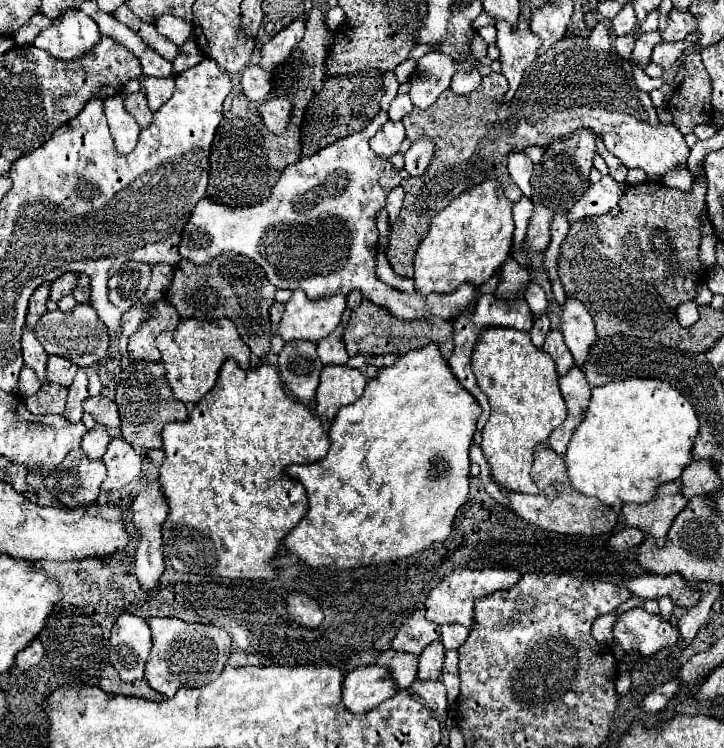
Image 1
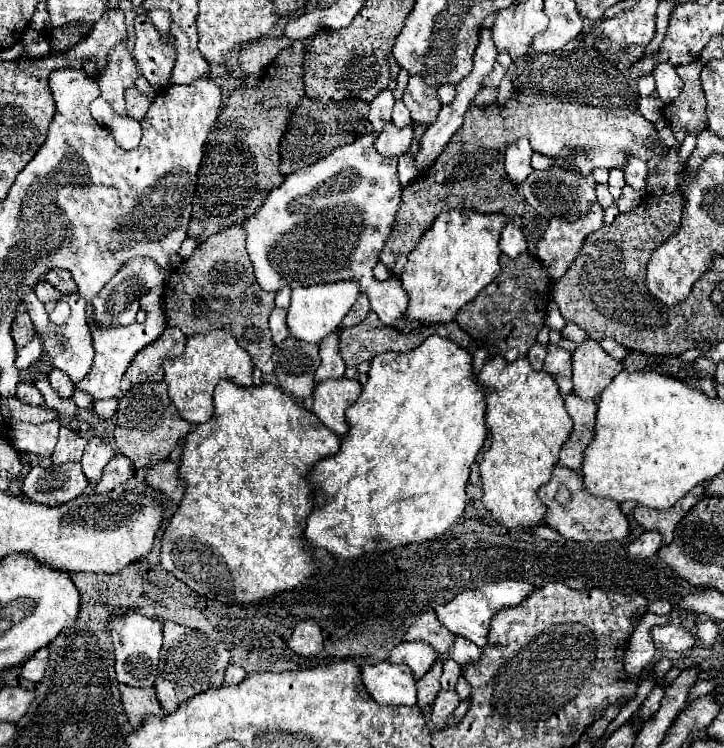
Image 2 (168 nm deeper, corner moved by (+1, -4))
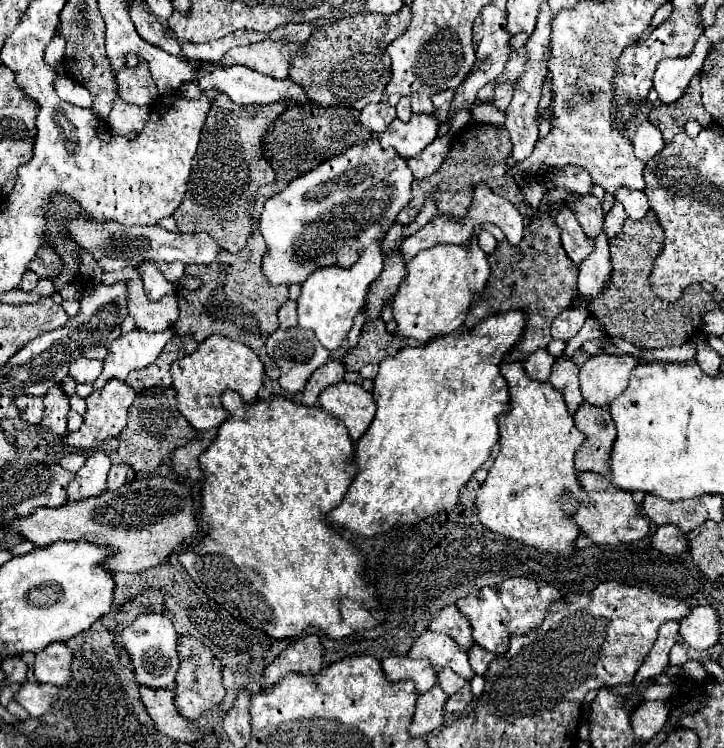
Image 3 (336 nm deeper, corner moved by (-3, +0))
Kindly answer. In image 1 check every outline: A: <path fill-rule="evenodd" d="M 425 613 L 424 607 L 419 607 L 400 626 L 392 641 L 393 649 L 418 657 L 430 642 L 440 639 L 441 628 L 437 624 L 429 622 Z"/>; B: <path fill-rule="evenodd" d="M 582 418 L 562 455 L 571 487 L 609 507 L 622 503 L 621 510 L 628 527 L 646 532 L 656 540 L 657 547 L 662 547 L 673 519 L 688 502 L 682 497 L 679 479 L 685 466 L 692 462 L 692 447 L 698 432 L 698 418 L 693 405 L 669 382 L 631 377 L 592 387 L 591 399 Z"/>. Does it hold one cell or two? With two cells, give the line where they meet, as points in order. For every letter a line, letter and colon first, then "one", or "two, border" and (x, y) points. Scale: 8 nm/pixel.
A: one
B: two, border (678, 480), (660, 484), (647, 502), (641, 504), (628, 502), (623, 505)

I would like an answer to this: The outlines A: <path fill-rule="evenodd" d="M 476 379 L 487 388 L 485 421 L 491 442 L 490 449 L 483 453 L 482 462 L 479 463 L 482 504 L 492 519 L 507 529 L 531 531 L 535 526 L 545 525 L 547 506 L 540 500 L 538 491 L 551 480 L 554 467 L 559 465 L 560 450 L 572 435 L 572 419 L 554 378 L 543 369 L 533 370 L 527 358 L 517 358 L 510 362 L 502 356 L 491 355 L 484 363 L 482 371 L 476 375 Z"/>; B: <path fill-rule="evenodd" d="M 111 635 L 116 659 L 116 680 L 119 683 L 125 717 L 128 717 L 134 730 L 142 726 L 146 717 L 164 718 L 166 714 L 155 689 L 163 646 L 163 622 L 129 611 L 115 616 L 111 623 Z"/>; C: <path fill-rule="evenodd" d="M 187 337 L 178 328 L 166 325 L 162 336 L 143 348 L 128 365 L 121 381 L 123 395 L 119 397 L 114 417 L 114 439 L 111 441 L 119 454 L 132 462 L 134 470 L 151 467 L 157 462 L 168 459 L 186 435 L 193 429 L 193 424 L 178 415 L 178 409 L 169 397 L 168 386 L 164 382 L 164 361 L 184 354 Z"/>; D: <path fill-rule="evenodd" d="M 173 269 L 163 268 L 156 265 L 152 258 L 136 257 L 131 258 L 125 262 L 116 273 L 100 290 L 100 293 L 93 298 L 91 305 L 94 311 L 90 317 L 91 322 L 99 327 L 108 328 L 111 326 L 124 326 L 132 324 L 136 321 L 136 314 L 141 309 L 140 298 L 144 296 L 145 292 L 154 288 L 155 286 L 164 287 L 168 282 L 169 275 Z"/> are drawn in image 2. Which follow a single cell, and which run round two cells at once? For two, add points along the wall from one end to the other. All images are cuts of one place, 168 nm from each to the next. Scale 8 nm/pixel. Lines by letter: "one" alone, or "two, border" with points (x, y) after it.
A: one
B: two, border (119, 685), (123, 683), (136, 687), (154, 687)
C: two, border (162, 381), (143, 381), (133, 385), (123, 393)
D: one

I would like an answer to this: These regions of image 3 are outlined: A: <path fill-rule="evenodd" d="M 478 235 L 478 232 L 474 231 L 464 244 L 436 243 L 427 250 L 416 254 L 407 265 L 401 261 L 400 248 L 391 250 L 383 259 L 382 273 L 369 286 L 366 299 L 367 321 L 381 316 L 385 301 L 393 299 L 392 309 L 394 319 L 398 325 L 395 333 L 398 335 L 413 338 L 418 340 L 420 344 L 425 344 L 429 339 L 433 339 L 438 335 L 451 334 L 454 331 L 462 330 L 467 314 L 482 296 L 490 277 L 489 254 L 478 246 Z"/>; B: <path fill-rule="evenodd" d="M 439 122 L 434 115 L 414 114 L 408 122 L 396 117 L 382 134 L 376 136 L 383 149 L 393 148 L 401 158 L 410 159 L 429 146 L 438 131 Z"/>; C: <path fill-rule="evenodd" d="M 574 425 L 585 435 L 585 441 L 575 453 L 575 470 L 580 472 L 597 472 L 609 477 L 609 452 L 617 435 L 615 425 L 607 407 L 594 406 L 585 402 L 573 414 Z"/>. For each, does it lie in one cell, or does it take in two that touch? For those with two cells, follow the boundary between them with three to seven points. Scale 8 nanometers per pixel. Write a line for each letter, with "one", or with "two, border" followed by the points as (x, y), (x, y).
A: two, border (405, 265), (405, 275), (393, 298)
B: one
C: one

